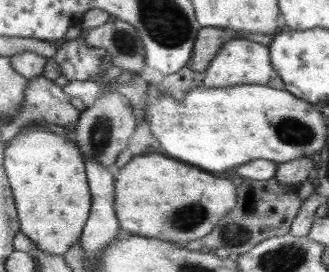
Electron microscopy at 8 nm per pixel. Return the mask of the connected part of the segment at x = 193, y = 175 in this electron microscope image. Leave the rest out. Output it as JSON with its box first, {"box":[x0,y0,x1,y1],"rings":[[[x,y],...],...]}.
{"box":[113,153,236,242],"rings":[[[163,153],[134,156],[121,168],[115,169],[113,210],[124,234],[161,239],[167,242],[192,242],[207,236],[224,216],[235,209],[236,186],[231,175],[211,174],[189,163],[178,161]]]}

